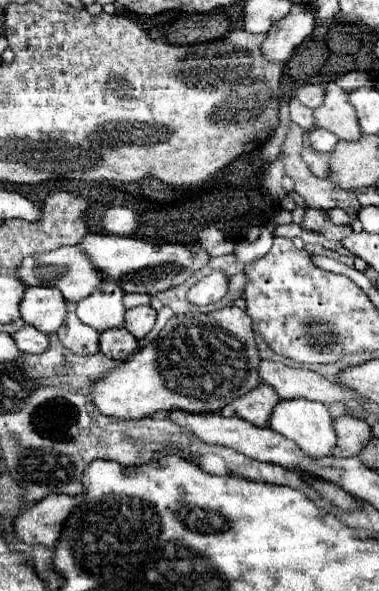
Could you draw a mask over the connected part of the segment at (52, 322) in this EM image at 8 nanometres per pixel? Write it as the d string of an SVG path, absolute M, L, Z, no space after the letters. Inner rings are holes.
M31 286L25 290L19 312L25 324L35 326L43 334L55 334L65 320L67 304L61 300L61 292L49 286Z

